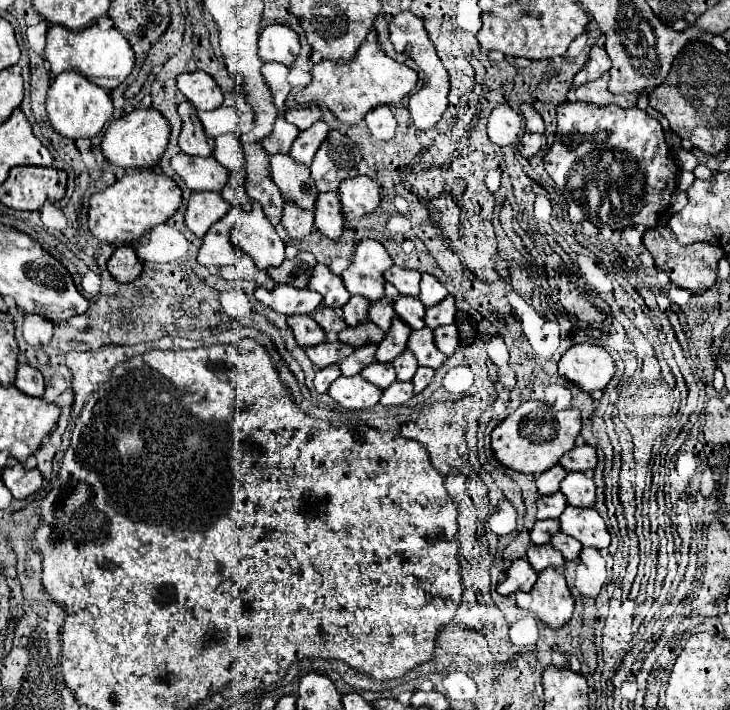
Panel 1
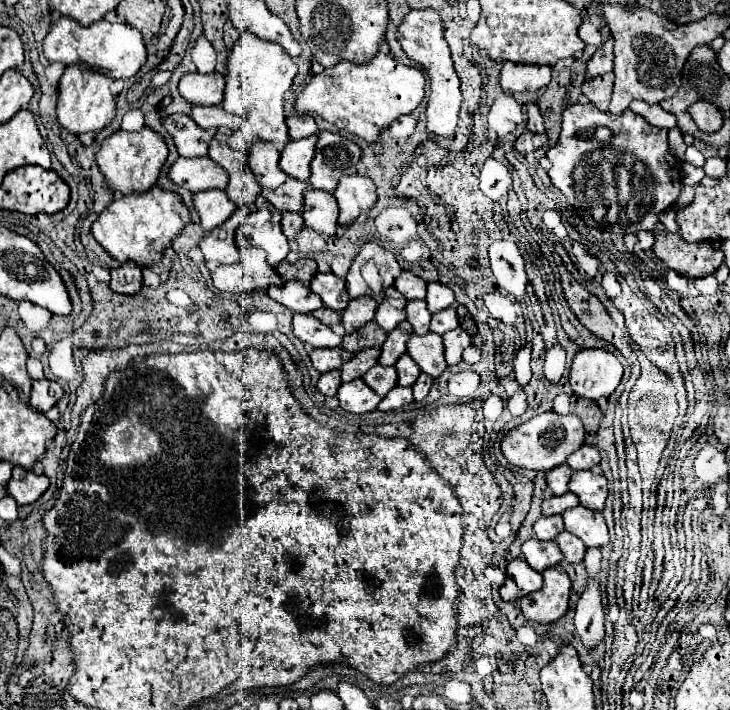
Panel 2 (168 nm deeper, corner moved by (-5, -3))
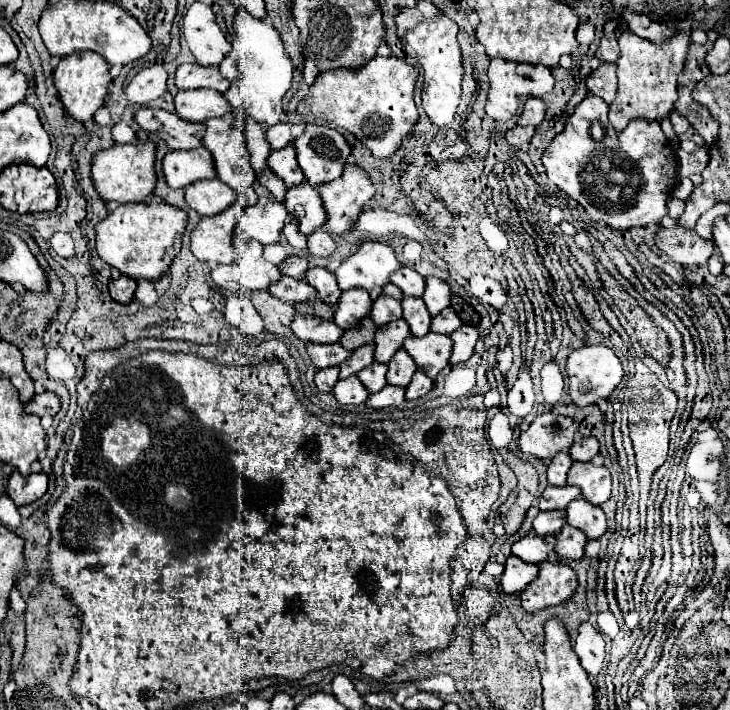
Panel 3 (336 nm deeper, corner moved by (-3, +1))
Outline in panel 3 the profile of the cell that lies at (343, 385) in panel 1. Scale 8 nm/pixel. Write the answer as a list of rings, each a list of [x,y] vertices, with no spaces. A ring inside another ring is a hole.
[[[349,376],[345,380],[339,380],[333,388],[333,396],[339,404],[345,404],[345,406],[359,406],[367,400],[369,392],[367,388],[361,384],[361,380],[357,376]]]

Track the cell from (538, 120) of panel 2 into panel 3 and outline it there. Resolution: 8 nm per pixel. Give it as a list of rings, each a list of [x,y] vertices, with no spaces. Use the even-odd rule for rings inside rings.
[[[529,98],[525,102],[525,106],[523,106],[523,112],[521,112],[517,124],[521,124],[521,126],[529,126],[529,124],[531,126],[539,126],[543,122],[543,118],[545,118],[543,100],[541,98]]]

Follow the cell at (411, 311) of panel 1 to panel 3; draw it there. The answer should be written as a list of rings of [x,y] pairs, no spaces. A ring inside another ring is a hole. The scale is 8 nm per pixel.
[[[403,298],[403,320],[409,324],[413,336],[425,336],[429,332],[431,316],[421,298]]]

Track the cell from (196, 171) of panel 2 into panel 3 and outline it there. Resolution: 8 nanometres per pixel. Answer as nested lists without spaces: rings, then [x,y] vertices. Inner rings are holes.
[[[203,146],[195,150],[171,150],[163,158],[163,174],[171,188],[185,188],[195,180],[215,178],[215,166]]]

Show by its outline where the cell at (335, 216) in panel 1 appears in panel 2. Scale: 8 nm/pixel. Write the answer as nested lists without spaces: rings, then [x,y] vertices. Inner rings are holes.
[[[313,188],[305,190],[303,218],[307,228],[313,228],[315,232],[325,236],[333,236],[337,232],[337,216],[339,208],[333,194]]]

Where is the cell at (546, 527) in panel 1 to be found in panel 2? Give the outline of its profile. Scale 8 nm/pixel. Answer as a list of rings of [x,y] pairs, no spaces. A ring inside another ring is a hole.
[[[541,516],[541,518],[537,520],[537,524],[533,526],[533,530],[535,530],[535,536],[537,536],[539,540],[543,540],[543,542],[555,540],[555,536],[557,536],[559,532],[563,532],[563,520],[561,520],[561,516],[551,516],[551,518]]]

